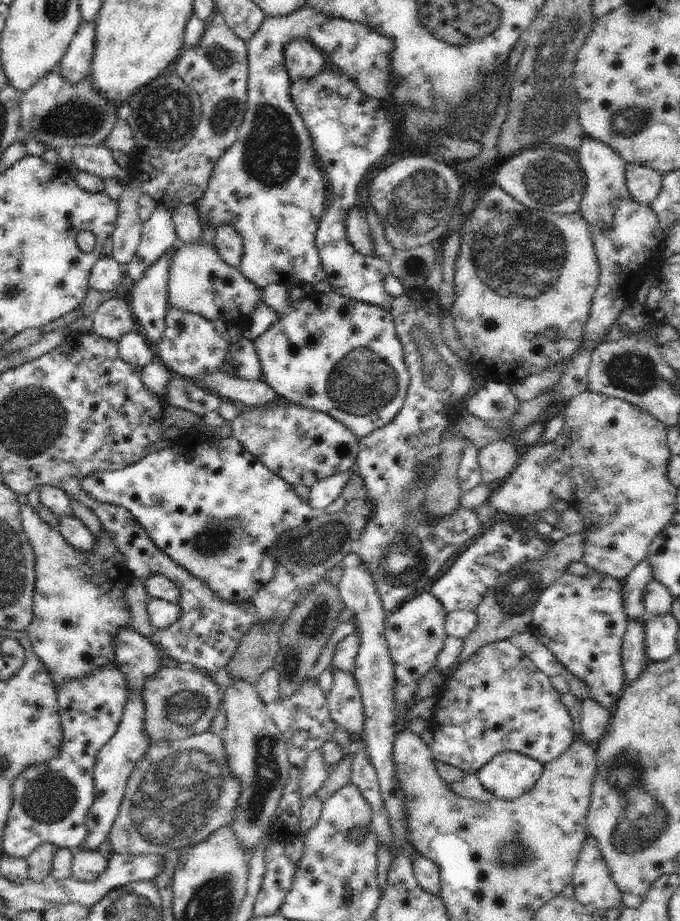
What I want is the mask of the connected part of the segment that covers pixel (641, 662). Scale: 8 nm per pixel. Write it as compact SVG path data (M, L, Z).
M629 620L626 634L622 643L622 668L624 668L624 687L626 690L638 676L644 672L650 661L646 656L644 623L638 620Z

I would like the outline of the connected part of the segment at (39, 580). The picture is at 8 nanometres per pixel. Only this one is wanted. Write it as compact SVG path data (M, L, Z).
M28 502L20 506L20 514L36 556L33 619L25 631L34 654L48 668L55 688L98 674L108 664L119 663L114 640L122 628L130 626L124 593L135 577L126 568L124 556L112 536L102 530L102 536L96 537L94 550L80 552L64 540L56 527L40 518Z

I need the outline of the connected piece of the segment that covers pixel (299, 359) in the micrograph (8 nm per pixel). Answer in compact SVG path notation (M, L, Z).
M272 283L261 292L262 301L278 314L274 324L270 324L264 334L254 340L254 350L264 374L263 380L282 400L332 416L359 439L392 422L404 406L410 373L390 311L333 291L313 292L291 301L289 288L284 284Z

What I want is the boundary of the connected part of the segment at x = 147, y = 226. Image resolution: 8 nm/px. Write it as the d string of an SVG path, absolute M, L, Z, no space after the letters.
M156 205L152 216L143 223L136 254L125 266L128 279L135 283L140 280L151 264L173 246L175 239L178 239L178 235L172 214Z

